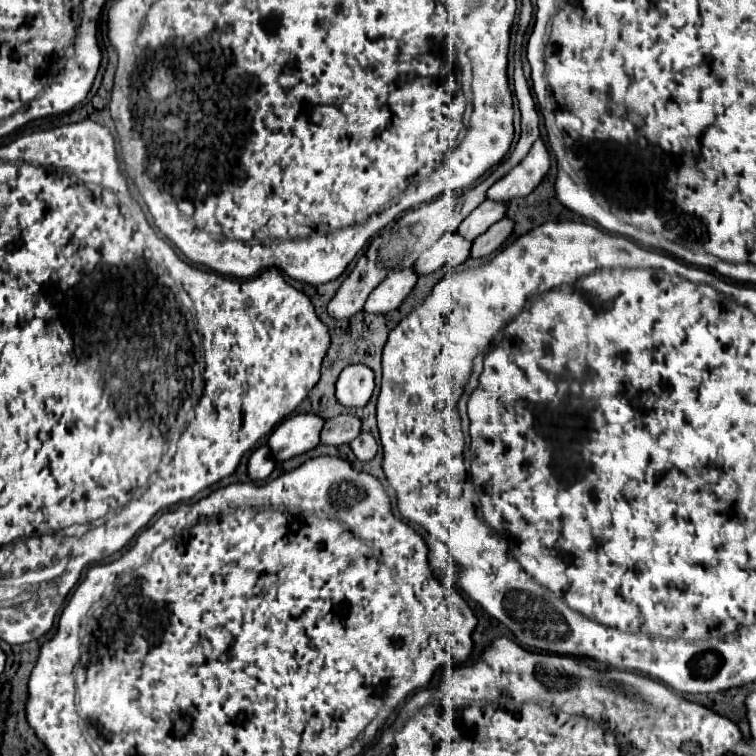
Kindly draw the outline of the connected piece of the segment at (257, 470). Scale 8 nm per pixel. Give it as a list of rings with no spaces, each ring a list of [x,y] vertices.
[[[260,446],[252,452],[252,456],[248,460],[248,476],[252,480],[266,480],[272,474],[274,466],[276,466],[276,460],[274,460],[270,448]]]

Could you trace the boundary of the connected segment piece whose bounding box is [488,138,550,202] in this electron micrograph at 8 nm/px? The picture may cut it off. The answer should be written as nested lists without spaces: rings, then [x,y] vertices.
[[[538,138],[530,148],[530,154],[488,190],[488,198],[510,202],[512,198],[528,196],[542,182],[548,170],[550,170],[550,154],[542,138]]]

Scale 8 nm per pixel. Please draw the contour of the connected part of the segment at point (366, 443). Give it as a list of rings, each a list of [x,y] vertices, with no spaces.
[[[362,432],[362,434],[350,444],[350,448],[352,448],[352,452],[354,452],[354,456],[356,456],[358,460],[372,460],[372,458],[376,456],[378,444],[376,444],[376,440],[372,438],[372,434]]]

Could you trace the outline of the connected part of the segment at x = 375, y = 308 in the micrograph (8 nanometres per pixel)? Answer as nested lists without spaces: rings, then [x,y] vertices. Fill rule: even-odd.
[[[414,268],[390,272],[384,278],[384,282],[378,288],[372,290],[370,298],[366,300],[364,310],[372,312],[372,314],[380,314],[380,312],[388,312],[388,310],[398,308],[402,304],[402,300],[414,288],[416,280],[418,280],[418,274],[416,274]]]

